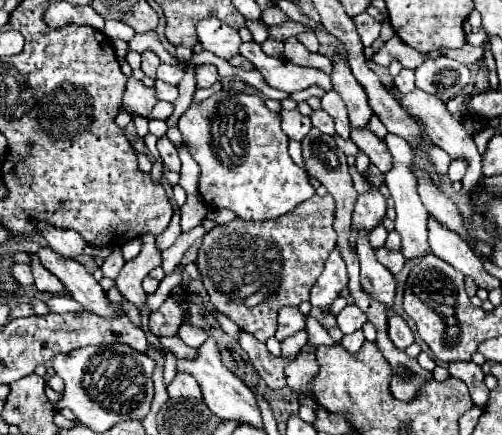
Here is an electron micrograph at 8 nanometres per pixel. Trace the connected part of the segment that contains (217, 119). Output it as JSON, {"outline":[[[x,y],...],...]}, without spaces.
{"outline":[[[222,90],[222,92],[216,92],[212,94],[208,100],[202,100],[198,104],[192,104],[188,108],[188,112],[184,116],[180,116],[178,120],[178,128],[182,132],[182,138],[192,154],[192,158],[198,162],[200,166],[200,186],[198,186],[198,192],[200,192],[200,198],[212,206],[212,208],[228,208],[232,210],[238,218],[242,220],[270,220],[270,218],[278,218],[290,210],[294,210],[296,204],[300,204],[302,200],[310,198],[314,194],[314,188],[310,184],[310,176],[306,174],[304,168],[300,168],[298,164],[294,164],[294,160],[290,158],[288,154],[288,136],[282,132],[280,128],[280,116],[276,112],[270,112],[266,106],[264,106],[264,100],[260,96],[250,96],[250,94],[242,94],[242,92],[228,92],[228,90]]]}

